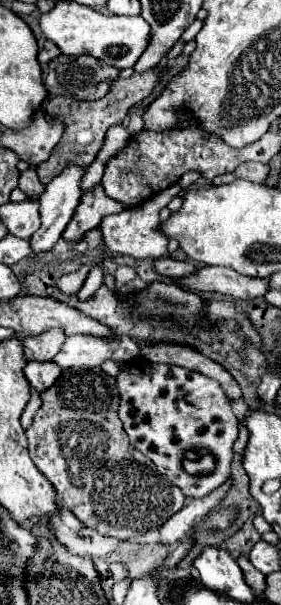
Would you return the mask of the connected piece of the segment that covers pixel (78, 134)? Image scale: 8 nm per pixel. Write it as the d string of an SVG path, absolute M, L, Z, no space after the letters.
M150 68L146 72L134 72L130 78L122 80L114 80L114 86L110 88L110 94L106 94L102 100L96 100L96 102L88 102L88 100L76 100L72 96L54 96L48 100L46 104L46 112L48 112L48 118L52 116L58 116L64 120L66 124L66 132L62 136L62 140L58 142L58 146L52 150L52 156L36 168L38 172L38 178L42 184L48 184L54 176L58 176L68 164L82 164L84 168L96 158L96 154L100 152L102 148L102 142L104 142L104 136L106 136L106 130L112 126L112 124L120 124L124 120L124 116L128 114L128 110L136 104L136 102L142 102L146 96L152 94L154 86L158 84L160 76L164 76L168 72L168 68Z

